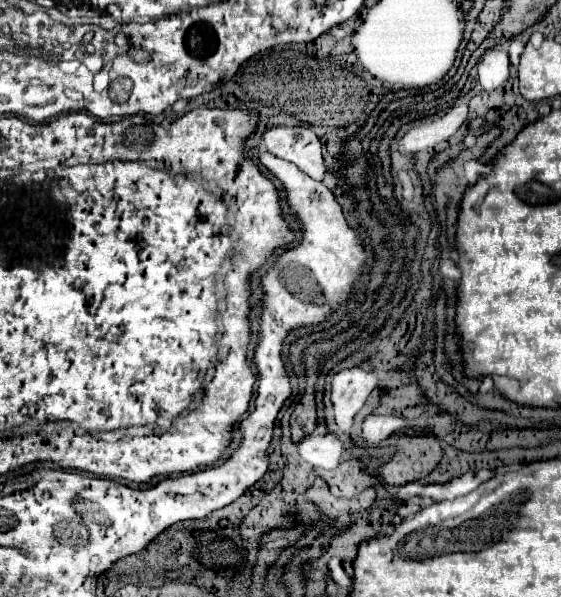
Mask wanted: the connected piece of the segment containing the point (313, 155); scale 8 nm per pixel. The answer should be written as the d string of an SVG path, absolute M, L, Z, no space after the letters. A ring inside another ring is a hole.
M269 126L263 134L263 146L277 158L293 162L315 180L325 178L321 142L307 126Z

